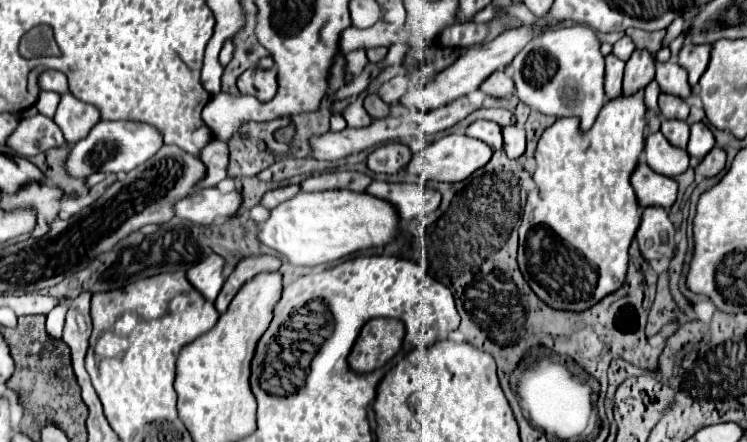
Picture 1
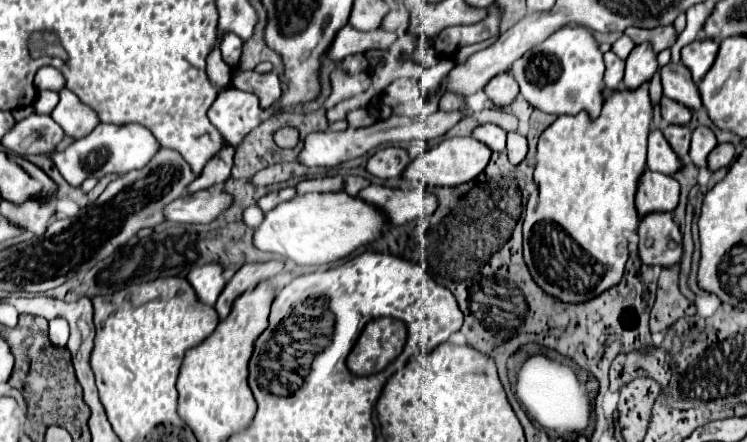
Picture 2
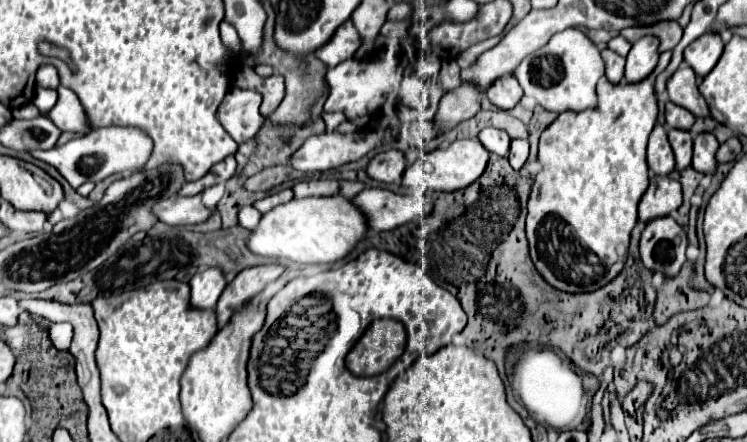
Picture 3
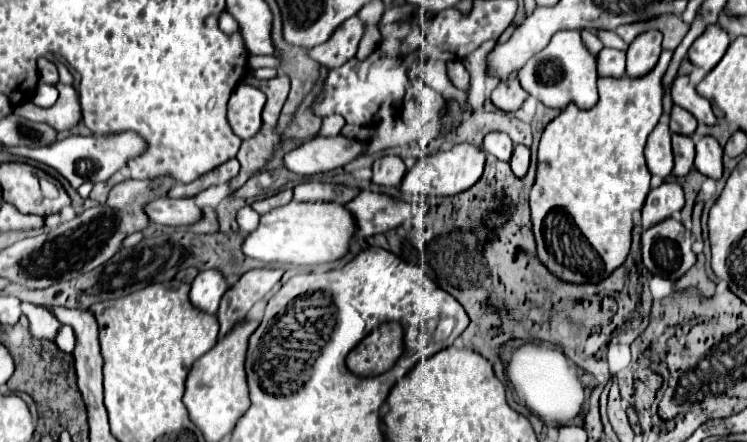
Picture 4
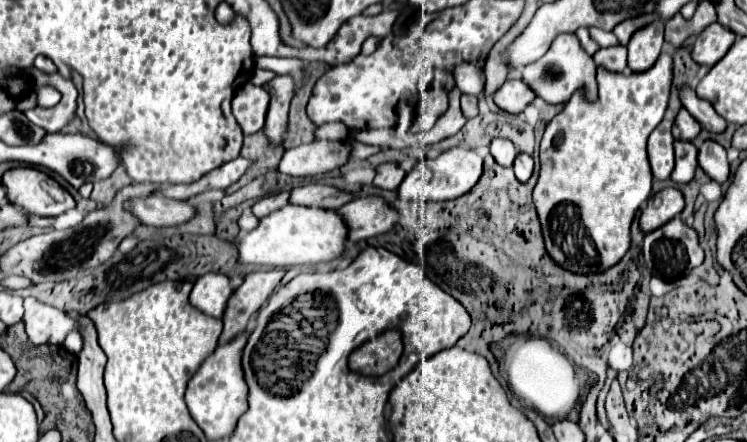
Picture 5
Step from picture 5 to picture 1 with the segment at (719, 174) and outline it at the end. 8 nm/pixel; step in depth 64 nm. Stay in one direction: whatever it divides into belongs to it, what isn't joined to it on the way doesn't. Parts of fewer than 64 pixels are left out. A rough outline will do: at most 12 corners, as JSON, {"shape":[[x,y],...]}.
{"shape":[[702,122],[690,130],[688,154],[700,162],[716,140]]}

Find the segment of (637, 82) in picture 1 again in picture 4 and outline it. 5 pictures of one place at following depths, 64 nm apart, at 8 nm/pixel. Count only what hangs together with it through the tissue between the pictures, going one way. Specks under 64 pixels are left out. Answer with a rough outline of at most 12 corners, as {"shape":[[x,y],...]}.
{"shape":[[662,32],[628,46],[626,76],[648,74],[662,52]]}

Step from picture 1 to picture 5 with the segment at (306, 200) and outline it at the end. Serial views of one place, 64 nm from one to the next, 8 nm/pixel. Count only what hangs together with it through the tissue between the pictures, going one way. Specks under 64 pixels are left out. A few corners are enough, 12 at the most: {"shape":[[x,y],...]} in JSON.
{"shape":[[288,204],[238,240],[238,262],[302,266],[344,252],[334,210]]}

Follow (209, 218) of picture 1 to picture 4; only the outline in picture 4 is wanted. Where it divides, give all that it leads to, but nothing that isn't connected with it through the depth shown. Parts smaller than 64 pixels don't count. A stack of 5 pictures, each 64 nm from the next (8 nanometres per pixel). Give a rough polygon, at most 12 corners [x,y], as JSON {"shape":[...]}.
{"shape":[[156,198],[144,206],[154,224],[186,226],[200,220],[194,198]]}

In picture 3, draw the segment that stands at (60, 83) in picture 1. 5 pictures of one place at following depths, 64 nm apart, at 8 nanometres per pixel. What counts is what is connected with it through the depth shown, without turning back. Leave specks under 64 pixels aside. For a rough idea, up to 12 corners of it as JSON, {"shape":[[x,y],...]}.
{"shape":[[42,64],[36,82],[44,88],[58,88],[58,72],[52,64]]}

